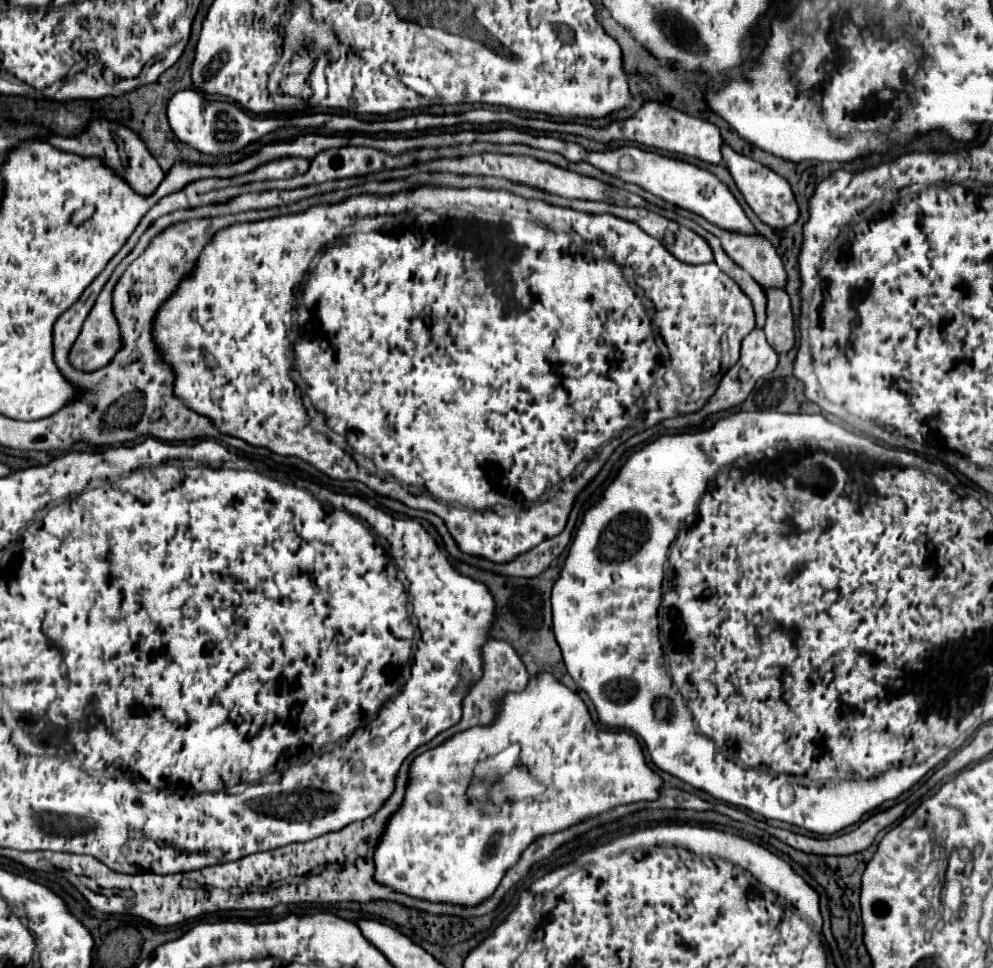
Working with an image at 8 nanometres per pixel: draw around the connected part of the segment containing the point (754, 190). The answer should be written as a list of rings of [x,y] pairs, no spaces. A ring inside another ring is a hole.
[[[724,143],[722,147],[722,159],[724,159],[724,165],[726,169],[730,171],[738,191],[744,195],[746,203],[750,205],[750,209],[770,227],[774,229],[784,229],[788,225],[792,225],[796,219],[798,219],[798,205],[796,205],[796,199],[794,199],[794,193],[788,185],[788,181],[784,177],[780,177],[778,173],[774,173],[772,169],[764,167],[762,163],[734,151],[730,145]]]

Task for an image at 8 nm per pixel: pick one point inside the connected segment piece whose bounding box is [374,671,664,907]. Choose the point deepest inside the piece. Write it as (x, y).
(440, 847)

